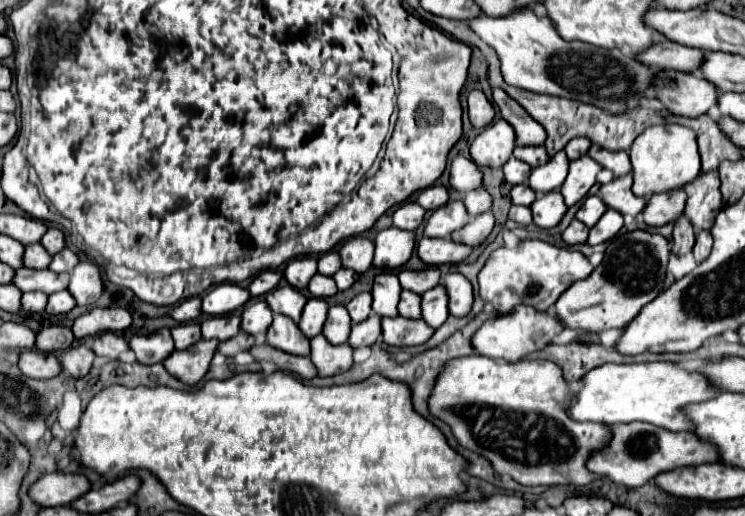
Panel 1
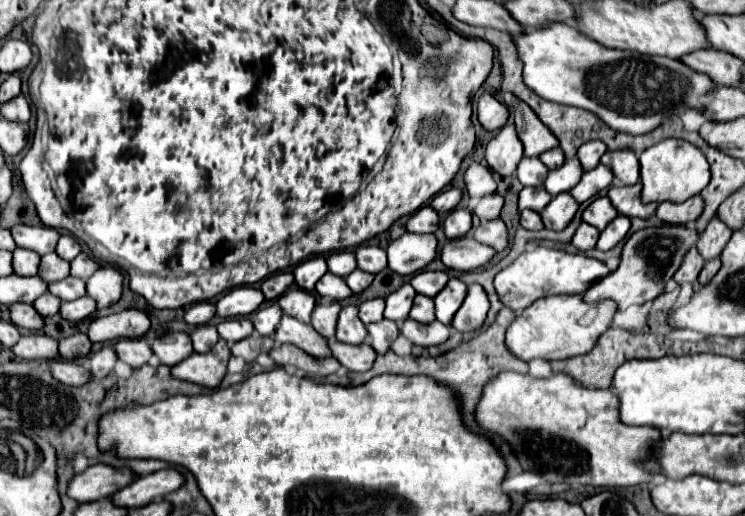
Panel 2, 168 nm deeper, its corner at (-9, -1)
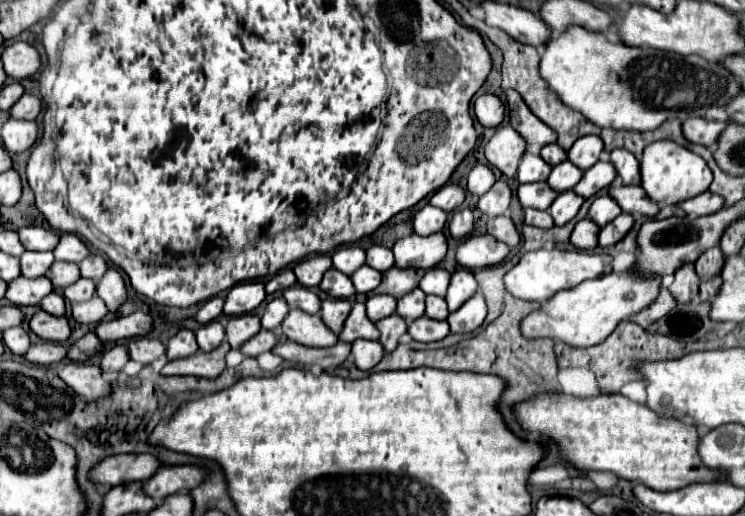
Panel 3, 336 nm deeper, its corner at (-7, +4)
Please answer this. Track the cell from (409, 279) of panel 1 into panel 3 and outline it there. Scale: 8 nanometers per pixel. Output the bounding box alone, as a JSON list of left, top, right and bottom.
[418,269,450,297]

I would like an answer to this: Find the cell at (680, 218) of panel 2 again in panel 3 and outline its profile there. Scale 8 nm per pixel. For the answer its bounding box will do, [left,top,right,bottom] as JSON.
[676,191,724,217]

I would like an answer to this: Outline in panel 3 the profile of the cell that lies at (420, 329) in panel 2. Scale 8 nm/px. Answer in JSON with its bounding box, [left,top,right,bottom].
[408,317,450,343]

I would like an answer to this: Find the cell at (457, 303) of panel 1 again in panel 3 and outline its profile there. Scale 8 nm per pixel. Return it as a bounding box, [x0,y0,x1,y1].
[446,291,488,333]

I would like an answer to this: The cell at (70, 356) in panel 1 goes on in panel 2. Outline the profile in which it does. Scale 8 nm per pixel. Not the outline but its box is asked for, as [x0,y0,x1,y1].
[90,346,118,380]

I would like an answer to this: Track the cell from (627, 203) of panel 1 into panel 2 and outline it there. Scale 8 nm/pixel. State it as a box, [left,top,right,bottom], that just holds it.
[608,182,658,218]

